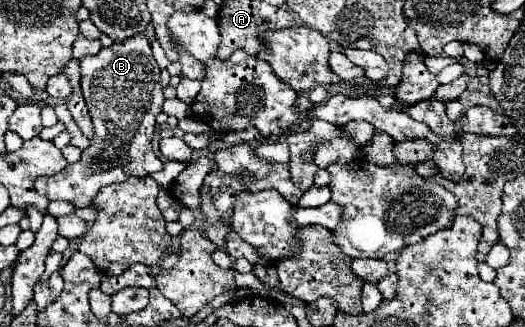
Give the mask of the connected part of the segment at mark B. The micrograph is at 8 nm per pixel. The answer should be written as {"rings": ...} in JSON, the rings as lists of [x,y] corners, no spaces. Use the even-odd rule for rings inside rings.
{"rings":[[[143,34],[127,38],[123,44],[101,48],[95,56],[81,60],[81,92],[93,120],[93,138],[77,164],[69,164],[53,176],[39,176],[35,192],[49,200],[67,200],[75,208],[85,208],[91,198],[109,184],[123,182],[129,176],[151,176],[163,168],[155,156],[151,136],[155,116],[161,112],[163,90],[159,84],[159,66]]]}

